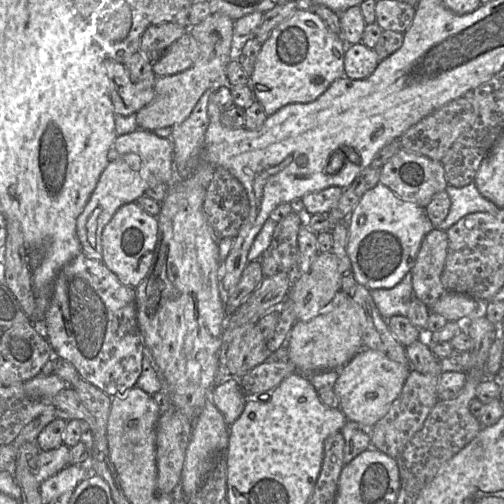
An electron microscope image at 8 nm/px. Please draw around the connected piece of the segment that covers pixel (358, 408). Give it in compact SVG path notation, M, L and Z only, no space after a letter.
M362 349L341 369L330 371L339 371L333 390L339 400L339 408L347 420L364 426L374 426L400 395L410 367L390 360L382 352Z

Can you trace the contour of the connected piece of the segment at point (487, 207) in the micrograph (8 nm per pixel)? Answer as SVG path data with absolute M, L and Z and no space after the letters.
M474 181L462 188L447 185L446 191L450 197L451 206L446 219L438 227L444 232L468 214L485 212L495 215L500 210L496 204L480 194Z

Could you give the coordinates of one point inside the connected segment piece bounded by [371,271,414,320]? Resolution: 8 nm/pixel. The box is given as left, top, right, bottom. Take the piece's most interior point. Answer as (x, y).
(390, 302)

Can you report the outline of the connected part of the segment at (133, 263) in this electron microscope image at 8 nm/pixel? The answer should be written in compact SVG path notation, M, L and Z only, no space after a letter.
M135 202L121 206L102 231L101 262L125 286L135 288L147 275L153 262L158 237L158 220Z

